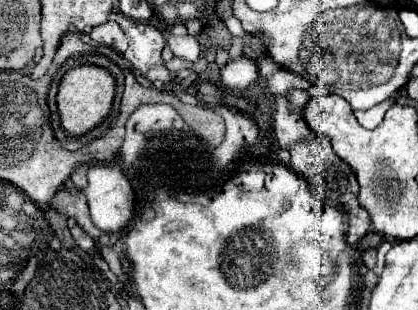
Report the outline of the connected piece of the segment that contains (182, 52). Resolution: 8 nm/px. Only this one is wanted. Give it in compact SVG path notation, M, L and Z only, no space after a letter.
M167 36L167 46L171 48L175 58L183 58L189 62L197 62L199 58L199 44L193 36L185 36L185 38L175 38L175 36Z

